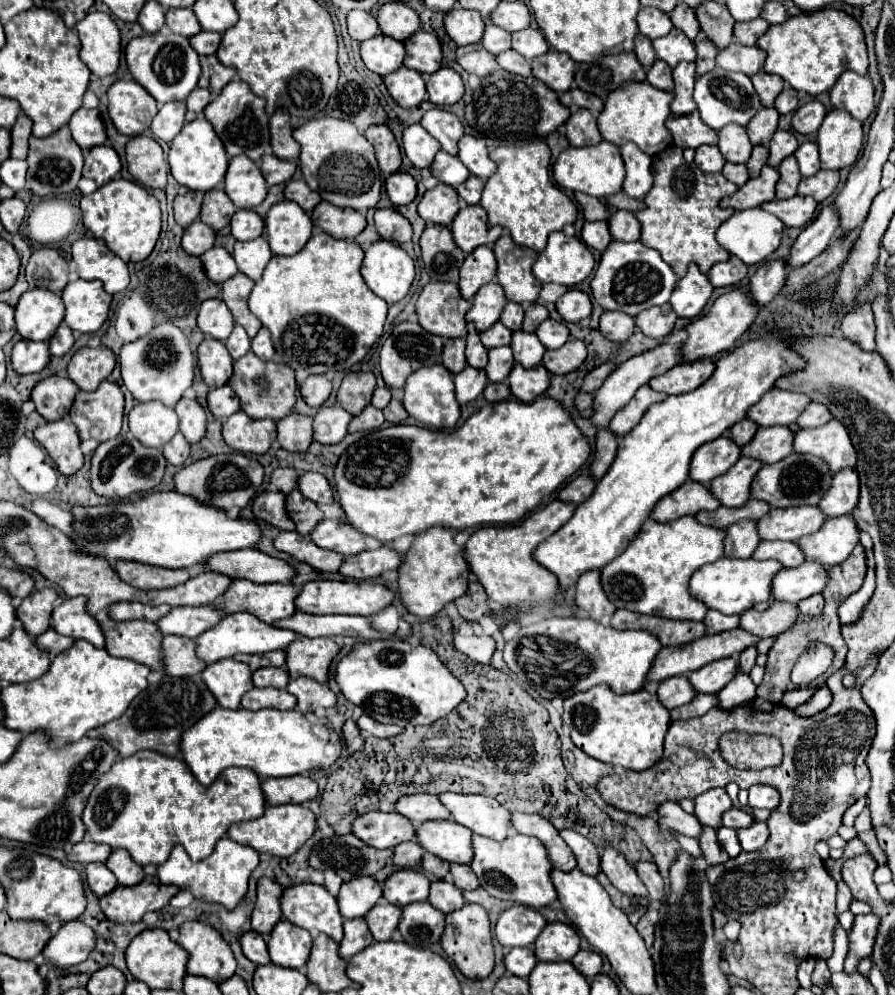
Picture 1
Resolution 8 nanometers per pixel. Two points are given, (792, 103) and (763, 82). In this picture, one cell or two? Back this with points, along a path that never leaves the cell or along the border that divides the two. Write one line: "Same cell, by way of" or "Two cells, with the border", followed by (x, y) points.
Two cells, with the border (774, 106), (775, 99), (777, 99), (777, 97), (781, 94), (781, 91), (783, 91), (783, 89), (787, 85)

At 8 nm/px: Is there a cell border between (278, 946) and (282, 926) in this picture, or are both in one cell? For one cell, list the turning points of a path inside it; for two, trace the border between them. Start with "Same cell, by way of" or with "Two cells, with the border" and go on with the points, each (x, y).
Same cell, by way of (276, 944)

